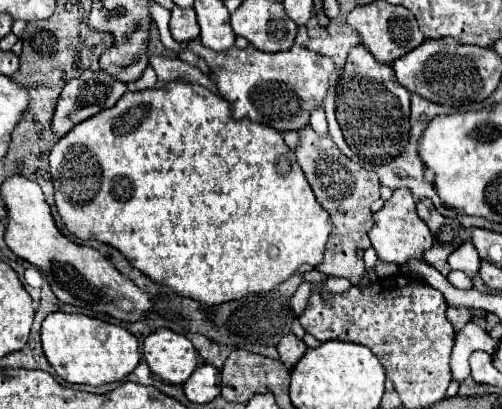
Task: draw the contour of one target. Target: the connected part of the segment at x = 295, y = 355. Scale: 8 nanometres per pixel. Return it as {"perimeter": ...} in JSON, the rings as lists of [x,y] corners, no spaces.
{"perimeter":[[[287,333],[287,335],[279,341],[279,345],[277,345],[279,359],[281,359],[281,363],[283,363],[285,367],[293,367],[293,365],[301,359],[301,355],[305,353],[305,349],[307,349],[307,345],[305,345],[299,337],[295,337],[293,333]]]}

